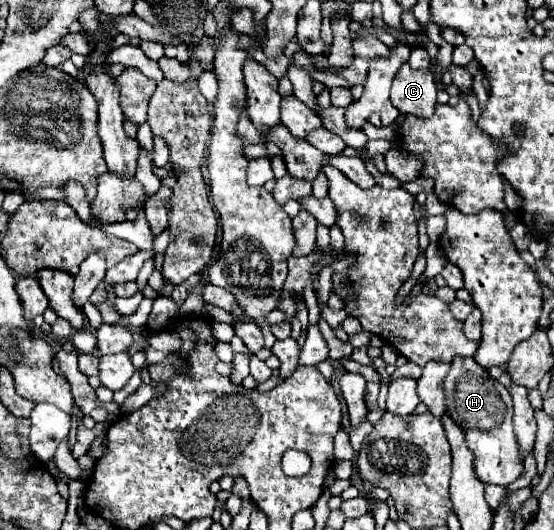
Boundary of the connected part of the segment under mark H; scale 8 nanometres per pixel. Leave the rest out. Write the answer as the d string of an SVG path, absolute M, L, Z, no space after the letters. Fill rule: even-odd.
M466 357L452 361L450 373L444 379L444 391L448 415L460 427L464 427L468 447L476 457L476 477L480 477L482 483L494 483L502 487L516 481L522 475L524 465L512 429L512 399L508 389L502 387L498 381L490 379L488 371L480 369L480 365L476 365L474 359Z

